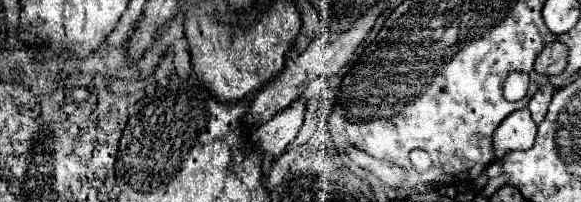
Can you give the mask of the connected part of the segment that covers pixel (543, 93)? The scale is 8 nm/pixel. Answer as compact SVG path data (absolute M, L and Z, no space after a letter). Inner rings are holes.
M545 83L545 85L541 85L541 87L537 89L537 93L533 95L533 99L529 101L529 109L531 109L533 121L535 121L537 125L543 121L543 117L545 117L545 113L547 113L547 107L549 107L549 103L551 103L553 93L555 93L555 87L551 87L549 83Z

